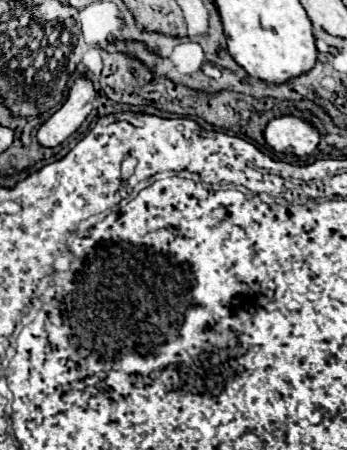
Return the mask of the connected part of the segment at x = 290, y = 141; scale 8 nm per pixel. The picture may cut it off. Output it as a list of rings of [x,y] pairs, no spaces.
[[[292,115],[272,119],[264,131],[264,139],[274,151],[296,157],[310,155],[320,141],[318,131],[312,125]]]

